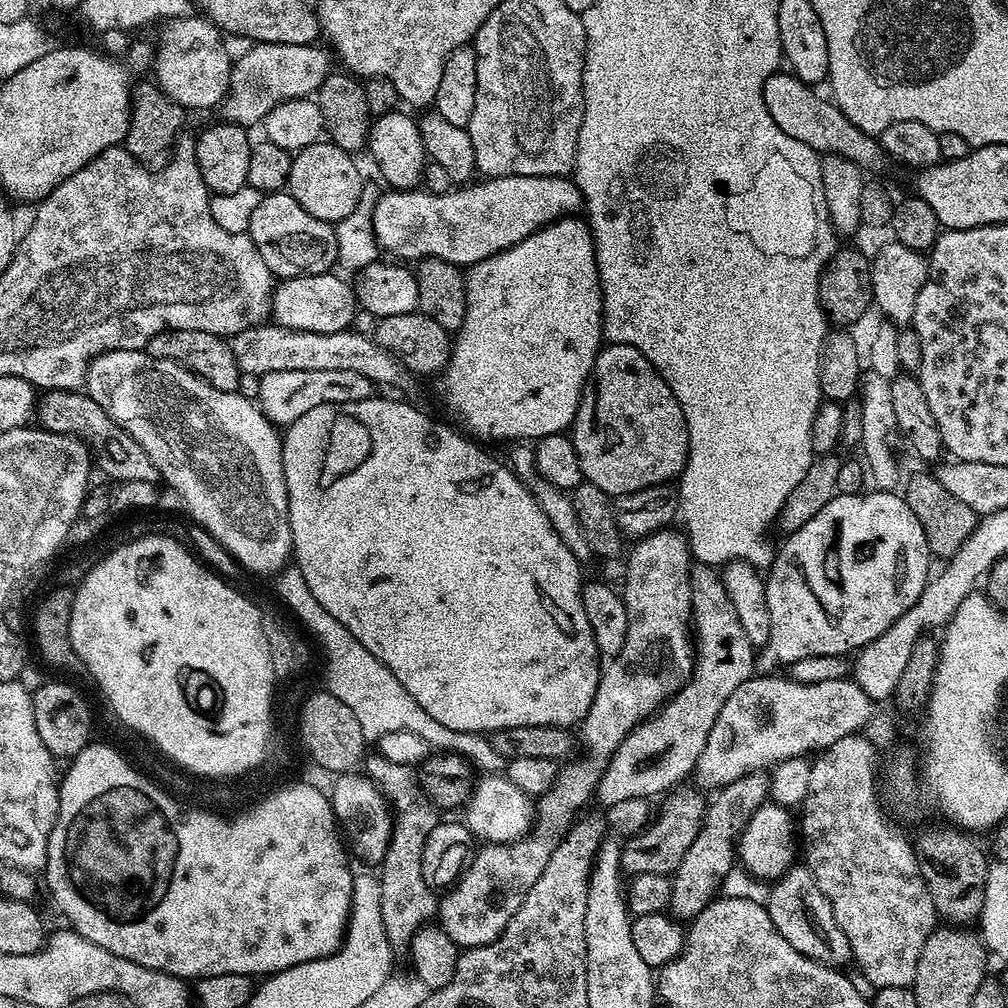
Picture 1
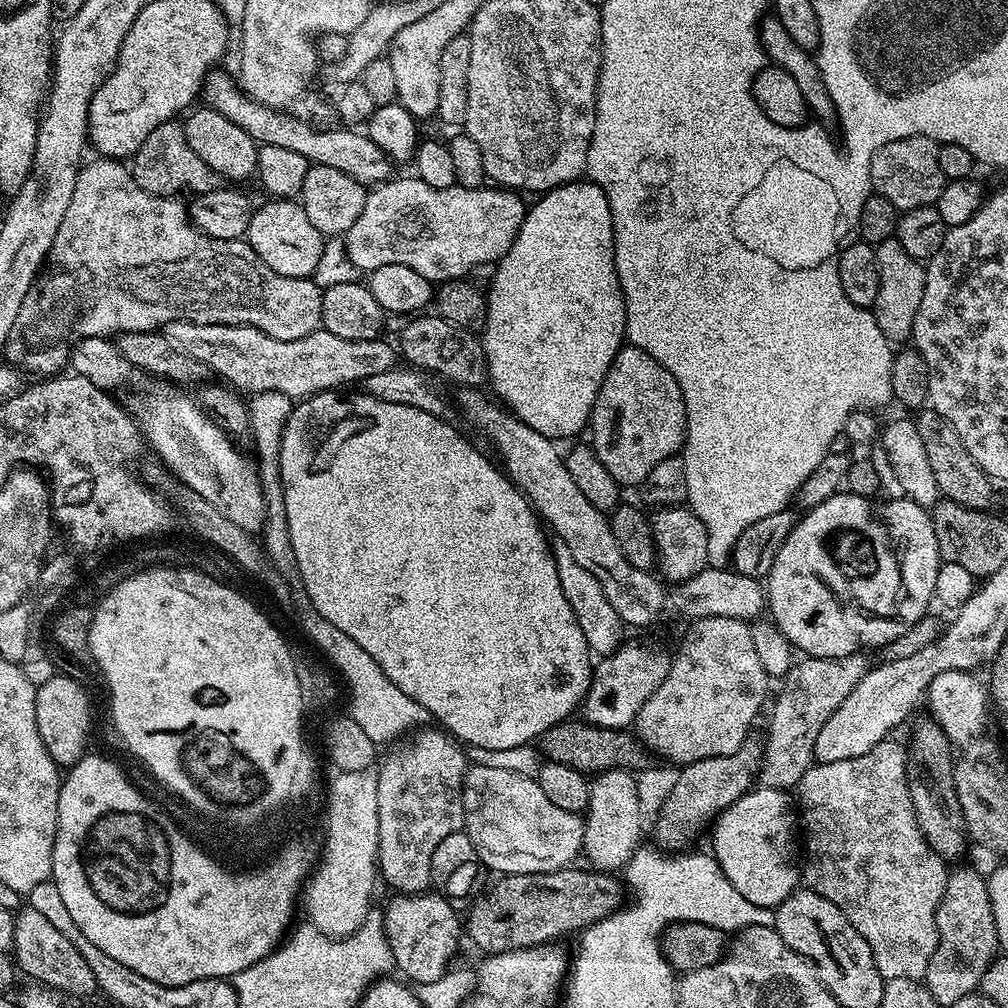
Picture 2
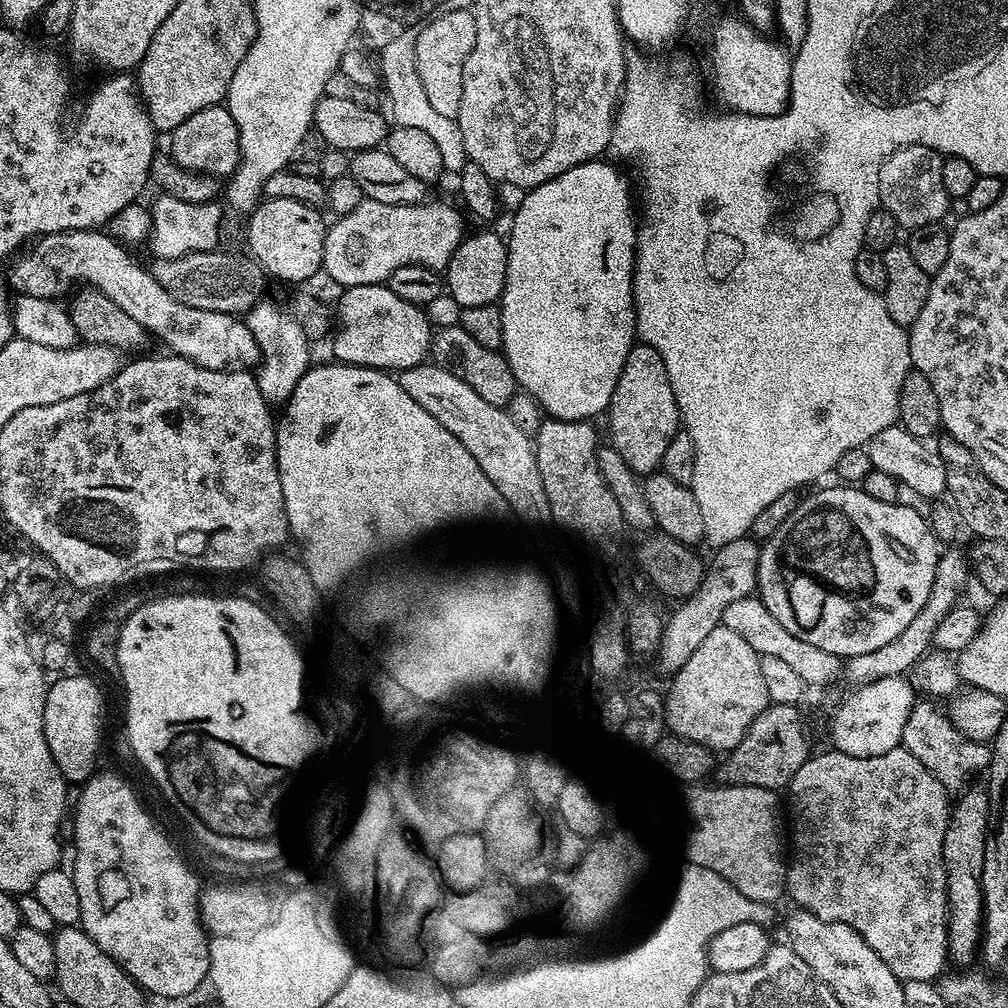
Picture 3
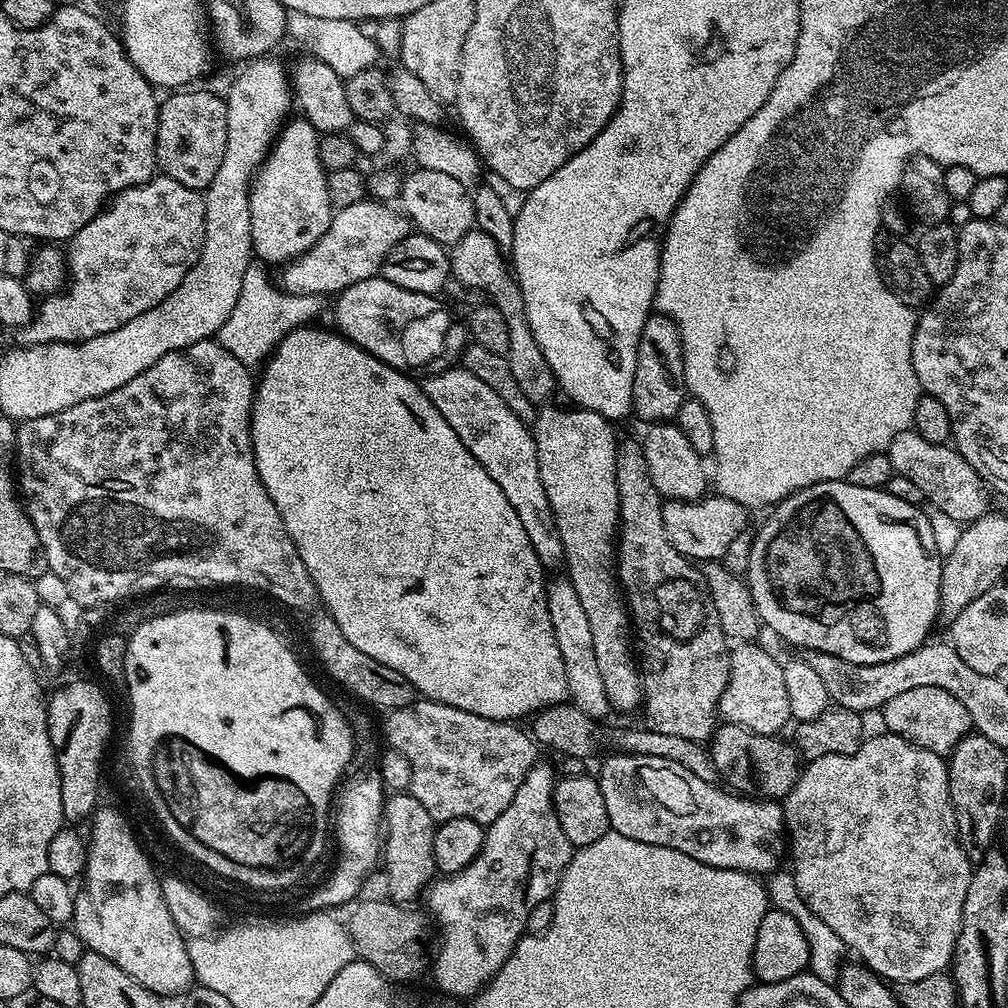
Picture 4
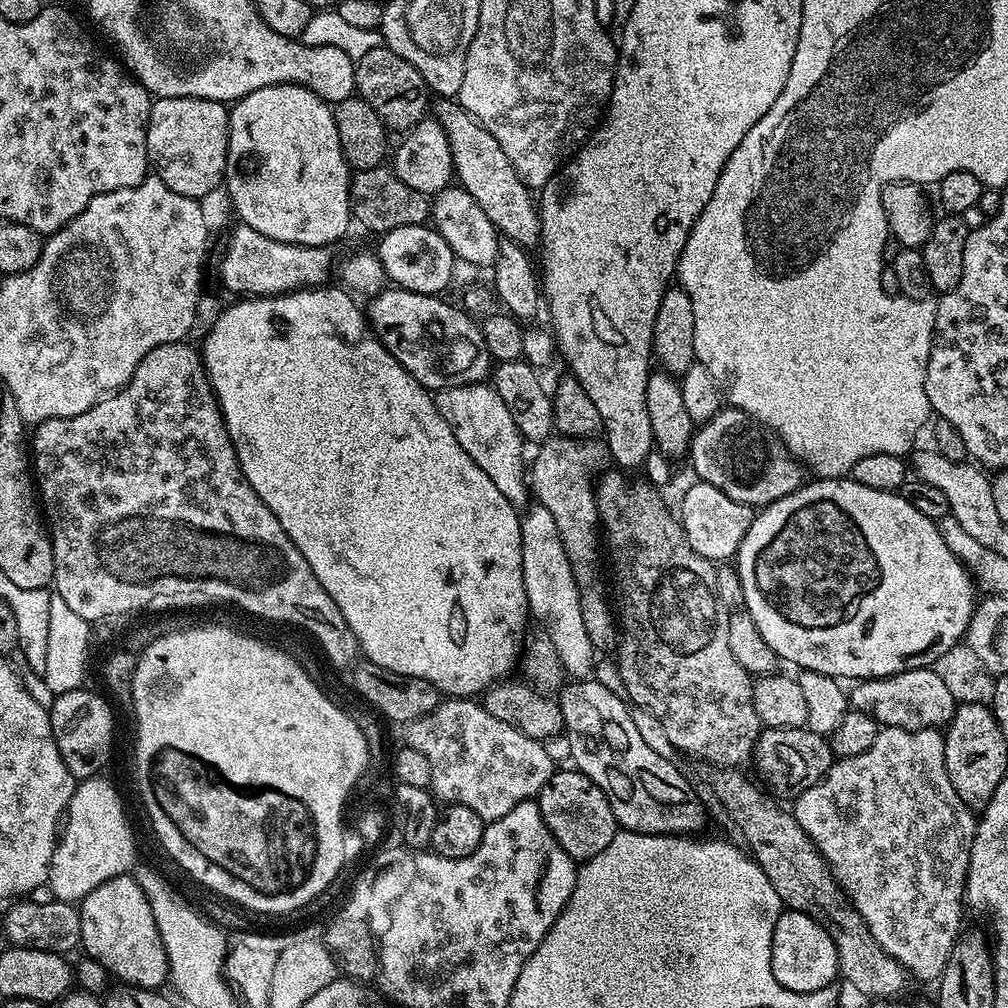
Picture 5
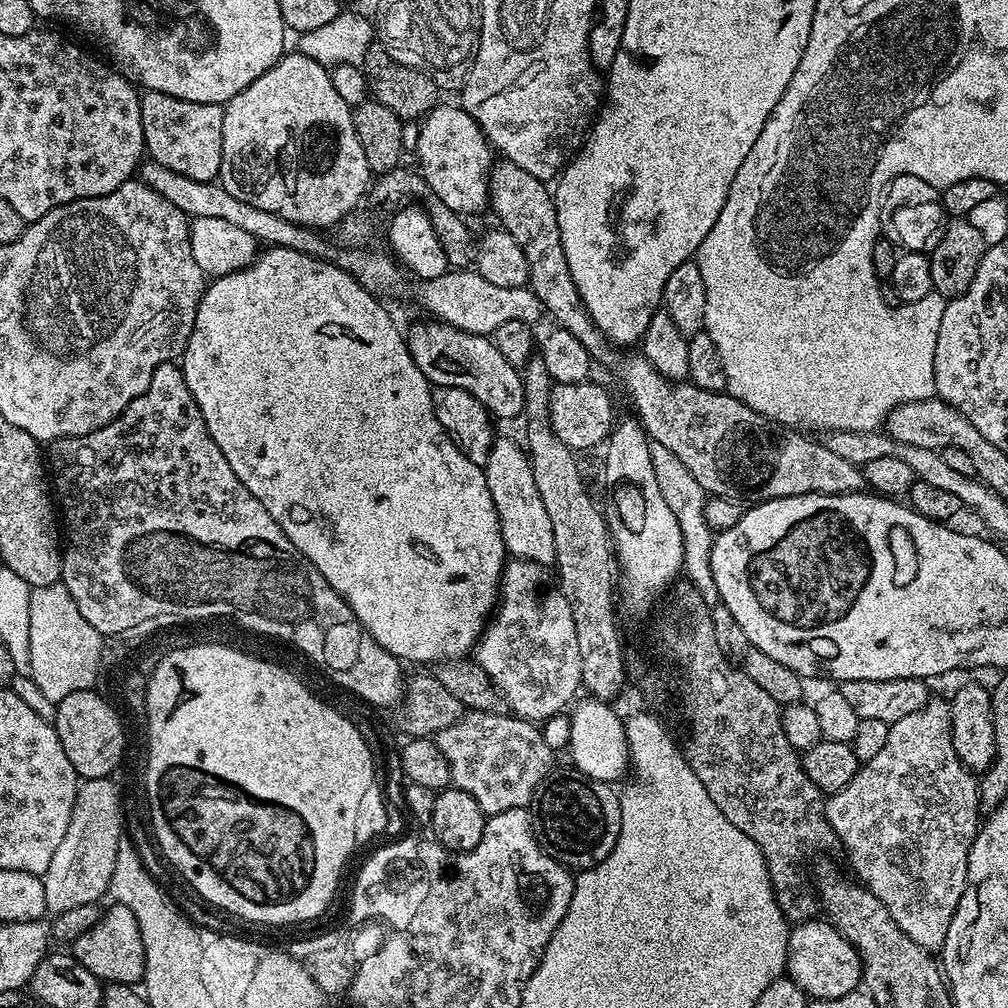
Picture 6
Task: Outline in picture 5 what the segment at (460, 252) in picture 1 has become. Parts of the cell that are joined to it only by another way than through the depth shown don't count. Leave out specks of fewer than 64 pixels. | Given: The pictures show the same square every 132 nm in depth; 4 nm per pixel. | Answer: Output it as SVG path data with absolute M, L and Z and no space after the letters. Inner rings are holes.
M237 223L236 229L228 236L228 245L220 256L220 280L232 292L248 296L281 296L283 292L295 292L297 288L324 286L329 283L328 275L333 274L332 256L327 247L307 248L301 244L278 242L274 238L266 238L266 234L258 234L258 230L250 230L250 226Z

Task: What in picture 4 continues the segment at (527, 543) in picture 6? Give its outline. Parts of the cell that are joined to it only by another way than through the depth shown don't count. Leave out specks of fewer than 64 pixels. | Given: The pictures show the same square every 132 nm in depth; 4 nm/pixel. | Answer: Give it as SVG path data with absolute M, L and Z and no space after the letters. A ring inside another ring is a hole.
M560 578L548 584L548 609L550 622L554 626L554 638L562 653L562 666L566 666L570 702L575 708L582 710L585 716L601 718L607 712L611 713L613 706L606 698L606 686L602 682L602 673L598 671L590 622L582 611L582 602L578 602L578 594L574 594L574 586L568 579Z

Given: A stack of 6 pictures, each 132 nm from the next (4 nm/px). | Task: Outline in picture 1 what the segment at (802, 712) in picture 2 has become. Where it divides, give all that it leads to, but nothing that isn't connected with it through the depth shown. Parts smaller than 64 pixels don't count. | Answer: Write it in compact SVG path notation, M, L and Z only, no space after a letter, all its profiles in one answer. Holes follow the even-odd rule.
M763 771L746 774L737 781L730 782L715 793L713 800L707 801L704 821L698 830L698 838L686 850L686 858L676 867L672 881L672 902L670 912L681 922L691 922L701 910L717 895L724 879L734 871L738 860L738 841L746 822L769 799L769 777Z

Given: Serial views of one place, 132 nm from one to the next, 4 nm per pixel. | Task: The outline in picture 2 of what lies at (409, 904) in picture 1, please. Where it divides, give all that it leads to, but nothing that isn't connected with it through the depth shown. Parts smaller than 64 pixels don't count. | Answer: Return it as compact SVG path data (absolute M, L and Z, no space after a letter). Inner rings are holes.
M435 730L428 736L428 772L424 769L424 760L420 756L392 756L384 765L379 765L380 772L375 773L378 788L378 818L380 830L380 849L377 851L378 856L378 872L390 887L396 888L400 894L415 894L417 892L429 891L432 882L432 863L434 862L434 850L438 850L438 842L442 842L442 838L447 838L448 835L455 832L463 832L464 829L464 812L463 812L463 788L464 776L467 775L470 767L470 756L467 751L449 733L443 730Z

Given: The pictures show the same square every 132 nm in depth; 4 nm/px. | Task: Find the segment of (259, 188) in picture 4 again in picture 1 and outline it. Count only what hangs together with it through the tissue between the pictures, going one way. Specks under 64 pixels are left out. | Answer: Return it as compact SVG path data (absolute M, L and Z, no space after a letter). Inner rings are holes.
M287 190L261 195L258 210L254 210L254 218L250 218L247 233L252 237L254 246L258 246L258 254L262 254L266 266L277 277L313 276L323 272L332 272L337 267L338 238L335 227L331 223L320 221L314 218L314 215L308 214Z

